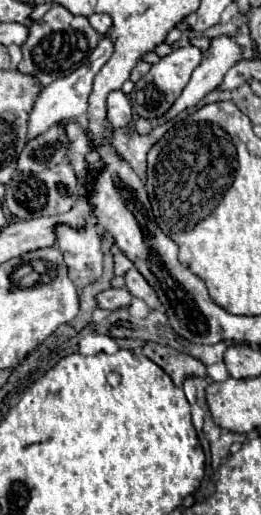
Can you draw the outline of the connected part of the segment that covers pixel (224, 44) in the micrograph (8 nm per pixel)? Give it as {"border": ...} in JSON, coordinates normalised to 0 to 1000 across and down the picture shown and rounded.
{"border":[[[870,70],[820,74],[805,93],[782,101],[766,128],[743,136],[728,159],[705,167],[667,206],[621,229],[605,229],[605,241],[667,229],[705,210],[751,206],[797,179],[812,179],[851,159],[858,144],[920,117],[927,97],[912,85],[897,85],[897,78],[881,78]]]}

